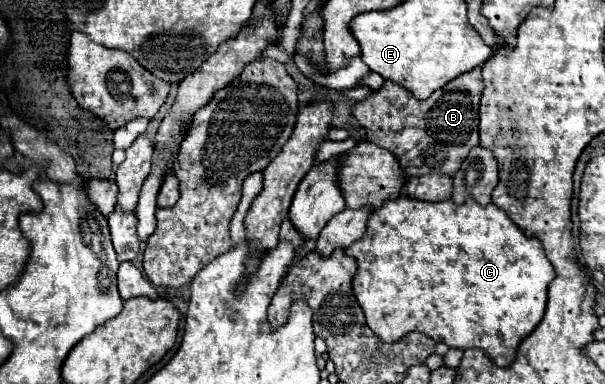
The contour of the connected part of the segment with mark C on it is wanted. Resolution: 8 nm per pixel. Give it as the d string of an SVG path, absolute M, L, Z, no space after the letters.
M400 196L388 204L382 204L380 208L372 210L370 218L368 218L368 226L366 226L366 234L356 240L352 246L348 246L344 250L348 256L354 256L358 262L358 272L352 280L352 288L354 288L354 296L358 300L358 304L364 310L366 316L366 324L372 328L372 332L376 336L380 336L380 340L384 342L394 342L400 340L404 334L416 330L422 332L426 336L430 336L434 342L444 342L450 348L478 348L482 350L496 366L506 366L514 360L516 348L518 344L540 324L544 312L546 312L546 290L550 286L550 282L554 280L554 268L550 264L550 260L544 254L544 248L540 244L540 240L534 242L534 238L528 238L524 234L524 230L520 226L516 226L512 222L512 218L508 218L508 214L498 208L496 204L488 204L488 206L480 206L476 204L476 200L466 200L464 204L456 206L452 200L446 202L422 202L422 200L412 200L408 196Z

